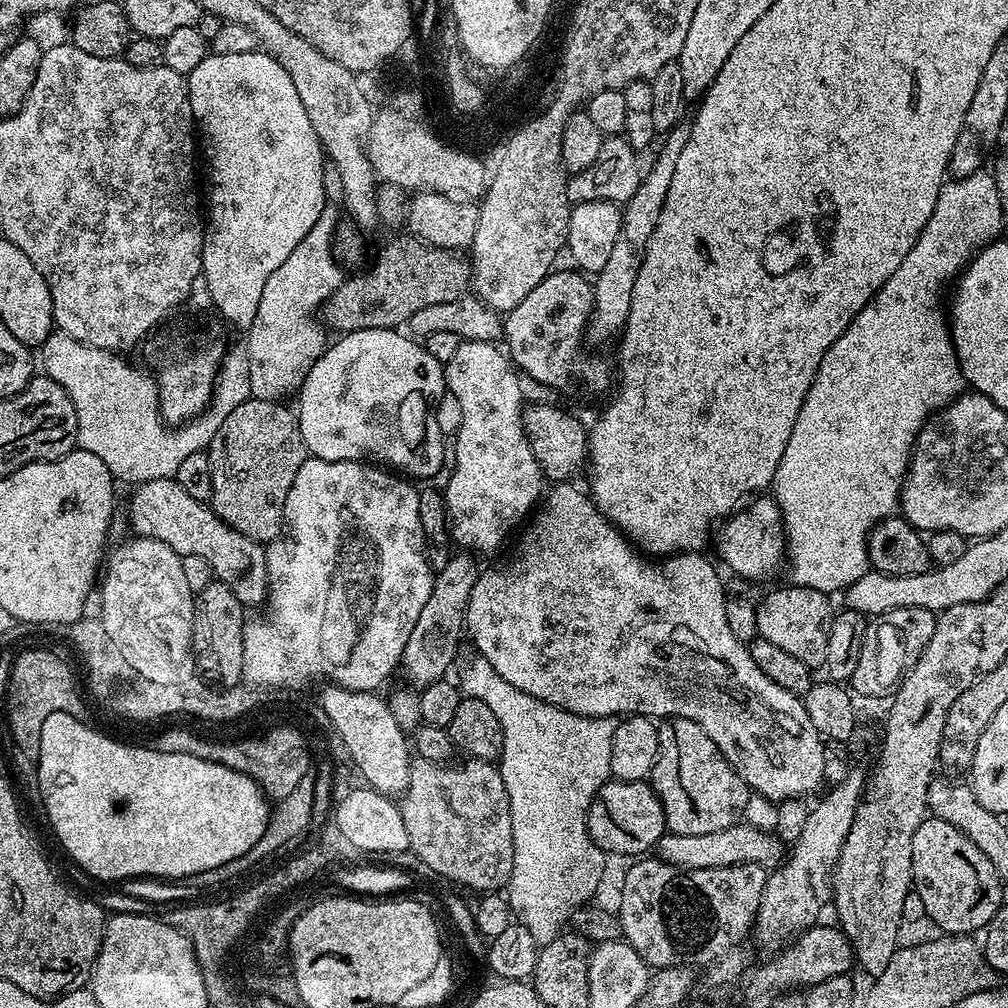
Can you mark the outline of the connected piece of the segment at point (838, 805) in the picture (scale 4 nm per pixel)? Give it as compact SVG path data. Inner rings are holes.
M852 772L845 780L838 781L832 792L825 791L819 797L821 800L804 820L804 829L796 845L790 848L786 859L769 875L766 882L754 925L754 940L756 936L758 943L779 945L784 932L799 934L821 919L820 911L824 903L829 903L832 895L832 873L846 834L856 817L856 810L862 803L865 787L865 773Z

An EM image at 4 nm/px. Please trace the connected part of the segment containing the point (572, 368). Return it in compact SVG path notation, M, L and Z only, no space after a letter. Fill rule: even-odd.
M550 271L518 306L507 312L503 317L503 343L508 344L507 355L525 377L528 375L548 388L568 388L577 380L590 395L596 396L613 387L614 368L596 356L588 357L580 345L586 340L588 317L592 314L593 285L589 281L587 284L579 271L571 271Z

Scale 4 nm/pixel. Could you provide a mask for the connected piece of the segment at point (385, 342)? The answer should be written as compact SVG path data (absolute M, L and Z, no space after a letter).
M371 328L370 330L343 333L339 338L336 338L333 344L331 341L325 347L323 354L314 362L314 366L310 366L310 370L304 376L304 381L300 383L299 396L300 408L298 407L298 415L302 438L304 444L308 447L309 453L315 459L329 460L330 462L342 462L343 460L375 462L377 465L387 466L408 478L416 478L412 476L432 476L444 464L444 432L440 429L439 418L436 417L436 407L439 406L440 399L446 396L444 364L436 361L423 343L417 342L411 335L405 334L403 331L395 328Z

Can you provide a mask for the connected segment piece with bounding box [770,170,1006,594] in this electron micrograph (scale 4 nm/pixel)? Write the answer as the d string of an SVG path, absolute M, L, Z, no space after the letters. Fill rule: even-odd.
M981 170L962 176L949 179L940 187L938 202L934 202L934 214L926 222L918 242L902 258L902 266L890 274L890 278L872 296L869 302L858 315L852 319L850 326L826 350L822 362L818 366L818 374L814 374L814 382L802 402L802 410L798 410L798 418L794 418L794 430L790 430L790 442L786 442L786 450L782 450L782 462L778 462L778 470L774 474L770 485L771 495L774 497L780 513L784 519L784 538L786 541L786 568L792 571L792 584L797 584L803 588L813 588L819 592L835 594L836 591L846 590L858 578L862 578L864 572L869 571L868 562L868 535L872 533L872 527L879 520L884 520L893 515L900 507L900 489L904 487L904 478L908 474L908 462L912 459L912 447L916 445L916 435L922 430L922 426L928 421L928 417L934 412L940 411L948 404L952 403L957 396L965 391L966 381L960 363L956 357L956 348L952 344L951 331L946 327L946 316L939 312L940 291L944 287L951 285L964 271L969 260L984 247L991 244L993 240L1001 235L1000 227L1005 227L1005 220L1002 218L1002 202L1000 201L1000 191L996 185L996 177L991 171Z

